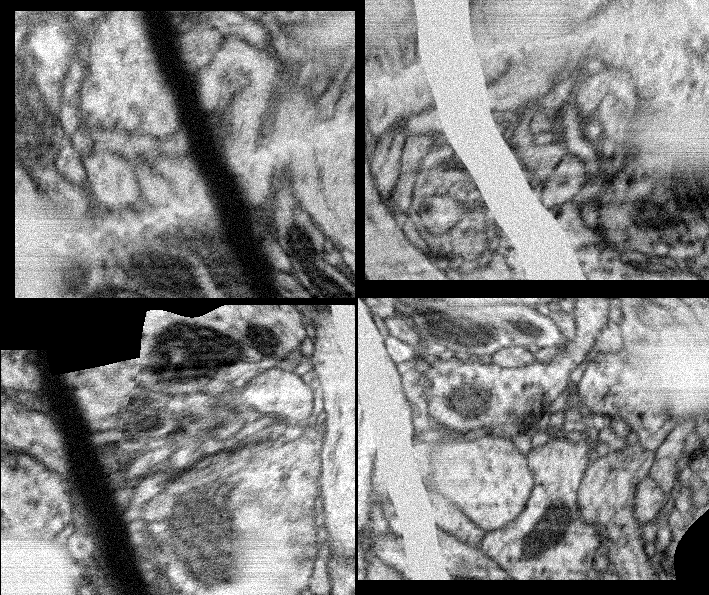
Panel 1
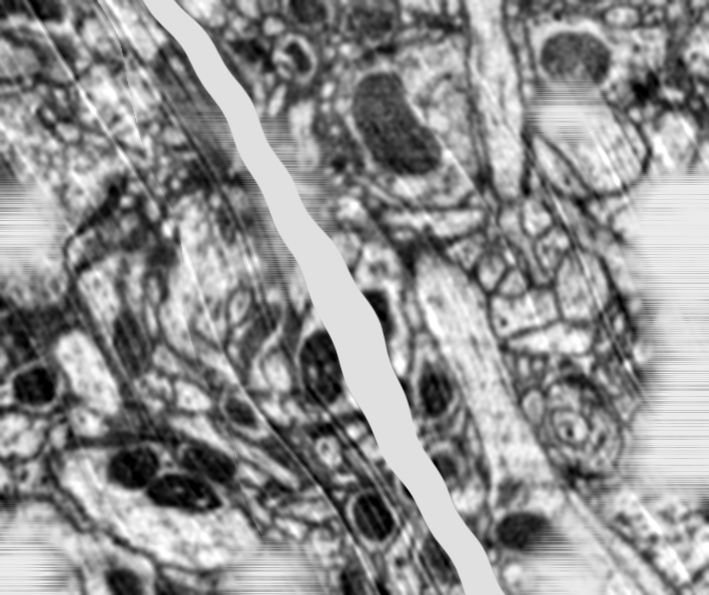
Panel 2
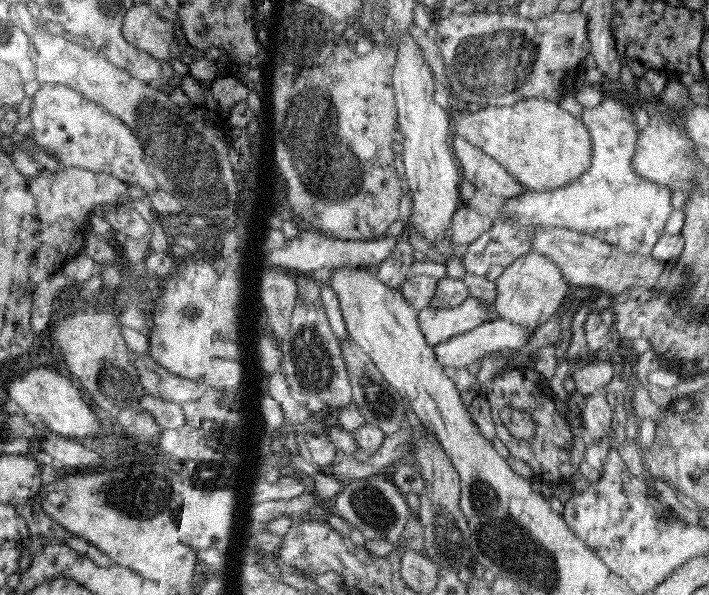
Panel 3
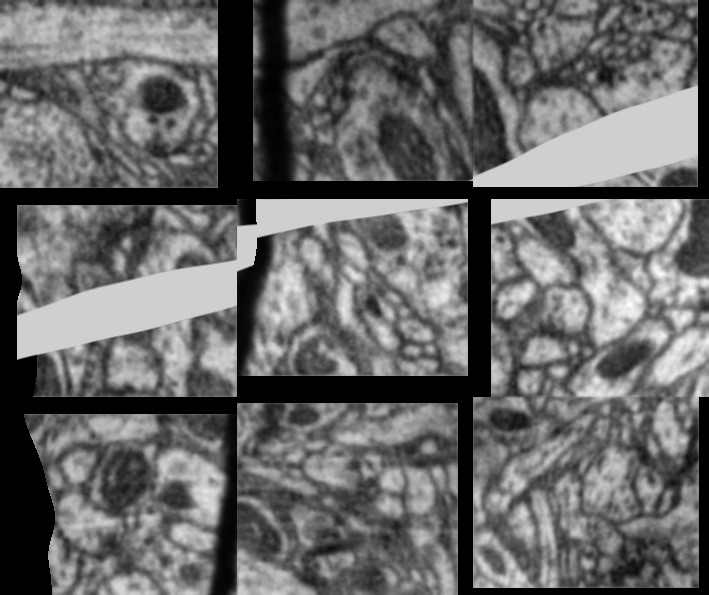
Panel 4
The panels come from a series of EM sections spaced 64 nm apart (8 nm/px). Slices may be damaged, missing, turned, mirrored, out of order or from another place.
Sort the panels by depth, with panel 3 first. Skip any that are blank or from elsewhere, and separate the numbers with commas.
3, 2, 1, 4

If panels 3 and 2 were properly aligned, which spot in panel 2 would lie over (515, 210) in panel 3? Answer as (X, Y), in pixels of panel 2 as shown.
(573, 208)

